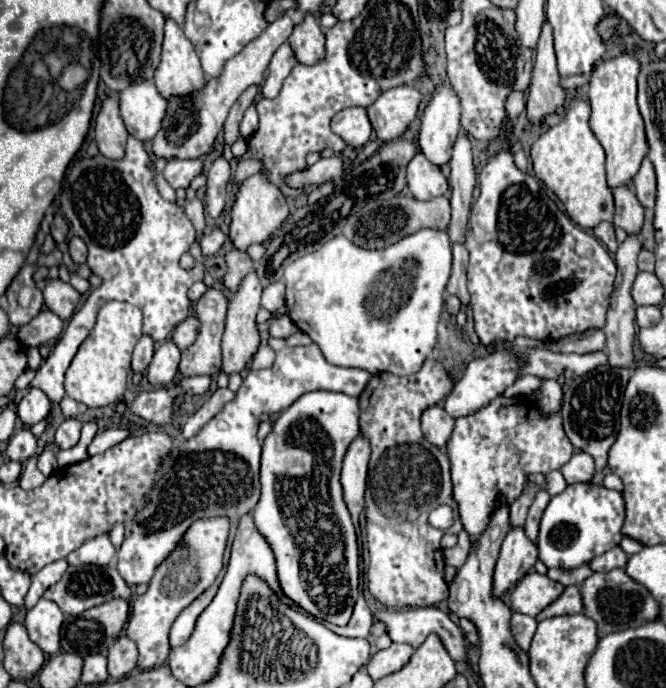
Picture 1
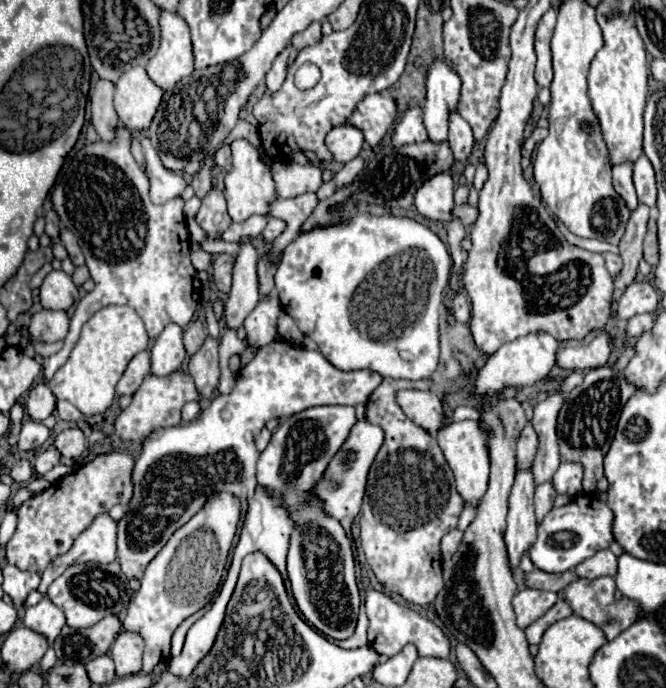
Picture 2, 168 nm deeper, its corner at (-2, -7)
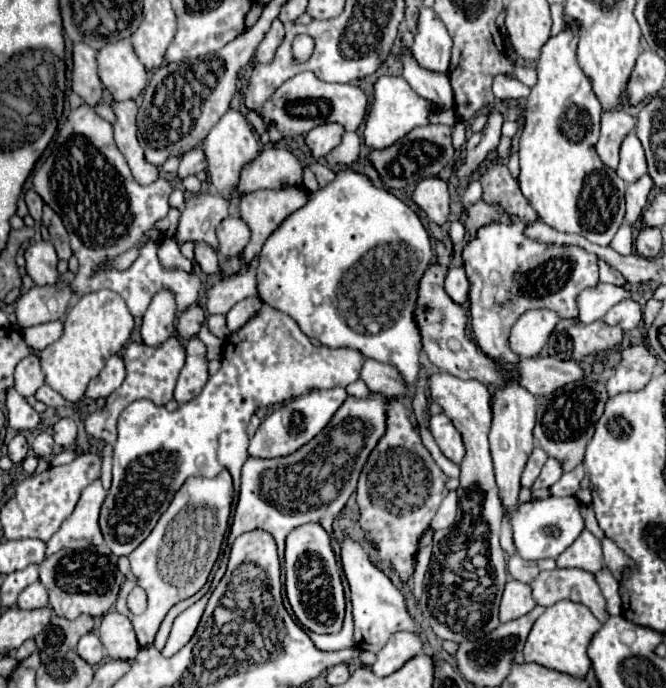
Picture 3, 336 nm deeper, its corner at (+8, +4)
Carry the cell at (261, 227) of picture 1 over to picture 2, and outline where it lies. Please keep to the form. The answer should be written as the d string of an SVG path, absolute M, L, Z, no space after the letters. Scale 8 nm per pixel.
M234 139L230 143L232 149L232 167L224 177L224 195L228 201L228 213L236 223L242 223L250 215L266 215L270 213L270 203L276 199L274 181L270 175L270 167L262 161L258 149L246 139Z

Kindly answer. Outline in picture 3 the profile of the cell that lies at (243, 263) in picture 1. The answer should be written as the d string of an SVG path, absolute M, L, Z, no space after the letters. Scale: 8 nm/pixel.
M198 242L196 244L196 262L202 268L204 274L216 274L220 272L220 262L218 262L218 254L216 250L206 244L206 242Z

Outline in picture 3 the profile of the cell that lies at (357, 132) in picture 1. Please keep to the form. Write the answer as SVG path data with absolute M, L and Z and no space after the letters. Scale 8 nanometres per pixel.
M320 124L306 134L304 142L308 144L312 156L320 158L320 156L326 156L342 142L342 134L344 134L344 128L340 124Z

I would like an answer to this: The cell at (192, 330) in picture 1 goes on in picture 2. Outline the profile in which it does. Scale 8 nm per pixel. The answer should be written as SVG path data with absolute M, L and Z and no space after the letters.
M198 319L192 321L186 327L186 331L184 331L184 347L186 347L186 353L188 355L194 355L202 347L202 343L206 341L206 337L208 337L206 325L202 321L198 321Z

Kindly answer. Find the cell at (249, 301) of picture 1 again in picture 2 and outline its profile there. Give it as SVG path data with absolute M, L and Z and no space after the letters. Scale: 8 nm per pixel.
M242 241L234 263L232 289L224 305L224 319L232 329L242 327L248 313L260 303L260 293L256 283L256 263L258 263L258 253L254 245L250 241Z

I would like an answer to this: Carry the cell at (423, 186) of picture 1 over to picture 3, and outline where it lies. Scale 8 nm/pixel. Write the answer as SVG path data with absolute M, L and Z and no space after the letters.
M428 176L428 178L420 180L414 186L412 200L436 224L442 226L448 220L448 214L450 214L450 192L448 192L448 184L442 178Z

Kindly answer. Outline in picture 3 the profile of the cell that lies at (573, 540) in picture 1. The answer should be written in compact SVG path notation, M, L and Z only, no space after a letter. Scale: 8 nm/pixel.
M550 496L546 500L530 500L526 504L520 504L516 516L512 518L512 530L514 530L516 550L524 560L558 558L584 530L580 502L576 500L576 496L566 496L566 498Z

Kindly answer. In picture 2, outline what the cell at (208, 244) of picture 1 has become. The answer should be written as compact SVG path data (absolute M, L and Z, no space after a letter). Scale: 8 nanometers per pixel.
M192 251L190 259L192 259L192 265L196 267L196 271L204 271L204 269L208 269L208 265L212 261L212 255L208 255L204 251Z

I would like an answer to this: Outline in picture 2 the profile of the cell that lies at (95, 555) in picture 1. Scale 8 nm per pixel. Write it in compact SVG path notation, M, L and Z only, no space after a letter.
M102 513L98 515L88 529L84 529L72 543L70 551L64 555L58 555L50 561L46 571L42 573L42 581L36 591L46 595L46 589L50 583L64 573L66 567L72 563L86 563L86 561L98 561L98 563L112 563L116 559L116 521Z

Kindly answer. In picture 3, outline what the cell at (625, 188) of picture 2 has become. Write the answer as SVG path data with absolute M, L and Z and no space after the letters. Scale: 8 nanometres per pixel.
M624 110L602 112L602 130L600 130L600 140L596 144L596 152L610 170L618 168L622 140L632 130L634 130L634 118L628 112Z

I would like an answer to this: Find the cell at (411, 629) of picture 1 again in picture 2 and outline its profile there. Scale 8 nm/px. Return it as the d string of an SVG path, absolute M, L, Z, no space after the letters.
M366 589L366 615L368 615L368 643L370 647L378 653L378 655L386 655L392 657L396 655L406 643L414 643L418 649L420 657L438 657L438 659L446 659L450 655L450 643L446 639L446 635L440 631L440 627L436 627L432 621L428 621L426 617L422 617L420 613L416 613L410 607L402 607L400 603L396 603L392 597L388 597L382 591L376 589Z

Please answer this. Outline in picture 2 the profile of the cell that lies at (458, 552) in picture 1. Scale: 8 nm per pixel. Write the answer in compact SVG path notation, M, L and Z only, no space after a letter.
M464 503L464 509L462 509L462 513L460 513L460 521L458 521L460 531L464 531L464 529L472 523L474 515L476 515L476 509L474 509L470 503Z

